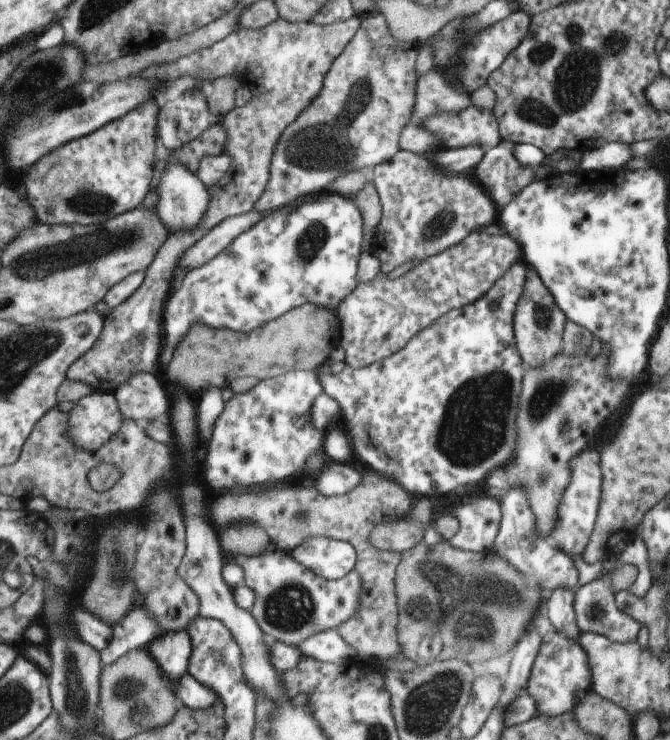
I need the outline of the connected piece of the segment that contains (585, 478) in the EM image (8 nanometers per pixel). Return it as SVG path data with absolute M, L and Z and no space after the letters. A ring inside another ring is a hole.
M595 448L581 450L581 454L577 454L573 461L568 464L571 481L560 499L557 510L557 525L553 526L552 533L547 536L549 539L547 542L572 560L573 556L582 556L592 531L595 529L596 514L600 506L601 482L603 481L600 450Z

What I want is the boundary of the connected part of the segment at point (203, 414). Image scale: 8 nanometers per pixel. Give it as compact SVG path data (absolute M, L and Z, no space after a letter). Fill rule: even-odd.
M215 387L211 390L205 390L201 395L197 410L197 426L199 426L199 438L201 441L209 442L213 438L215 422L223 414L225 400L223 400L222 389L221 387Z

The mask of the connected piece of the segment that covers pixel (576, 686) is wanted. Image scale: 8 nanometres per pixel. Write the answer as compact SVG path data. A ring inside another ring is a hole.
M547 630L540 639L538 652L525 684L527 696L536 700L540 715L560 716L571 711L583 696L594 690L594 679L588 654L579 644L556 631Z

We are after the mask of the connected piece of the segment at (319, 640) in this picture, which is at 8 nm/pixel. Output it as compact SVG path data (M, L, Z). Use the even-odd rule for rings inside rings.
M335 629L313 634L313 637L305 640L299 648L303 655L337 666L355 656L355 652L341 639Z

